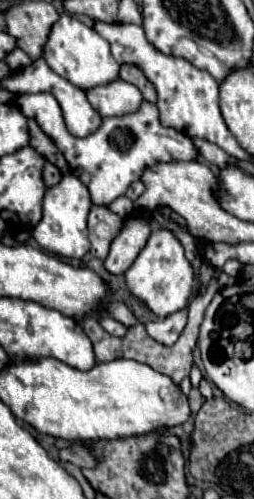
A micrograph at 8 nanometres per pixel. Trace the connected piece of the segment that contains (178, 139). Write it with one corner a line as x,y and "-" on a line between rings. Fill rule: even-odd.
21,94
17,98
17,104
21,112
27,118
33,118
41,130
57,144
57,148
67,158
71,172
81,178
81,182
85,182
91,192
91,200
99,206
107,206
115,198
123,196
129,184
141,178
145,168
159,162
189,162
197,160
199,156
193,140
187,134
161,126
157,110
147,112
147,106
155,106
151,102
143,102
135,114
121,118
103,118
101,128
85,138
75,138
67,132
61,108
51,94

